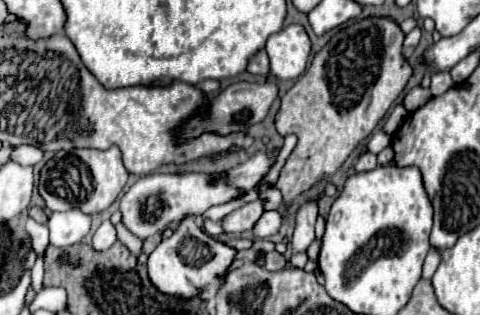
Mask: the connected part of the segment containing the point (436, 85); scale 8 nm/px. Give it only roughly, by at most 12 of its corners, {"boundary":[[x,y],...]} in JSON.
{"boundary":[[446,71],[432,73],[432,95],[448,91],[454,81]]}

